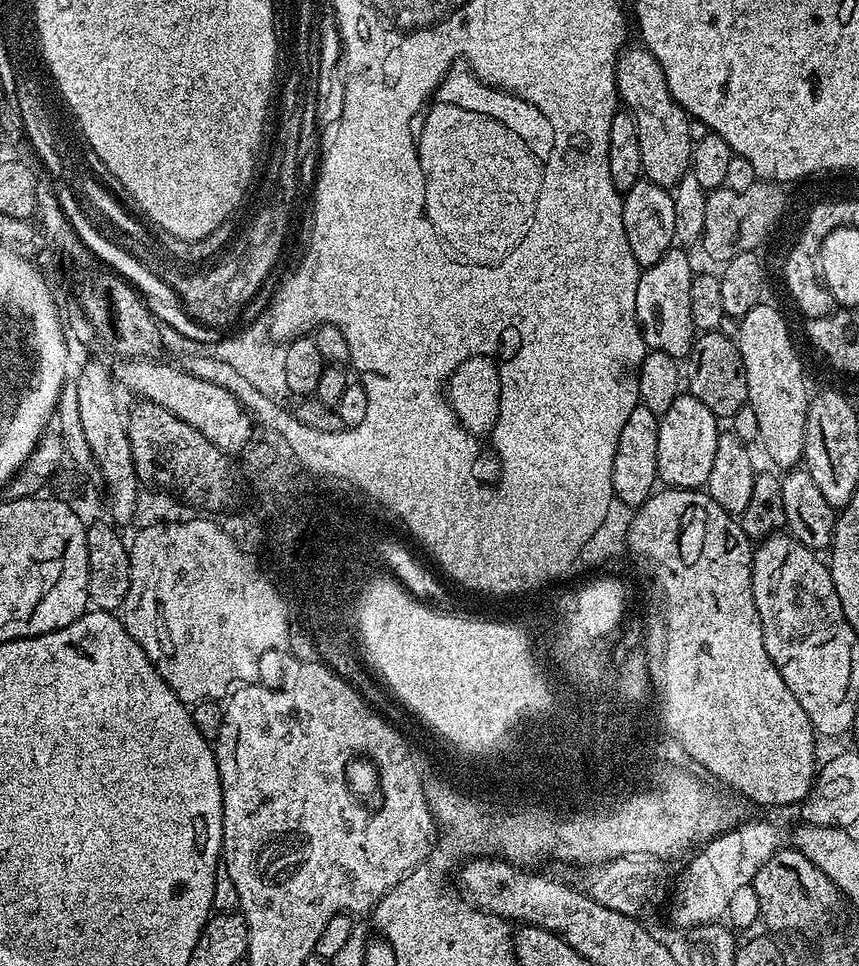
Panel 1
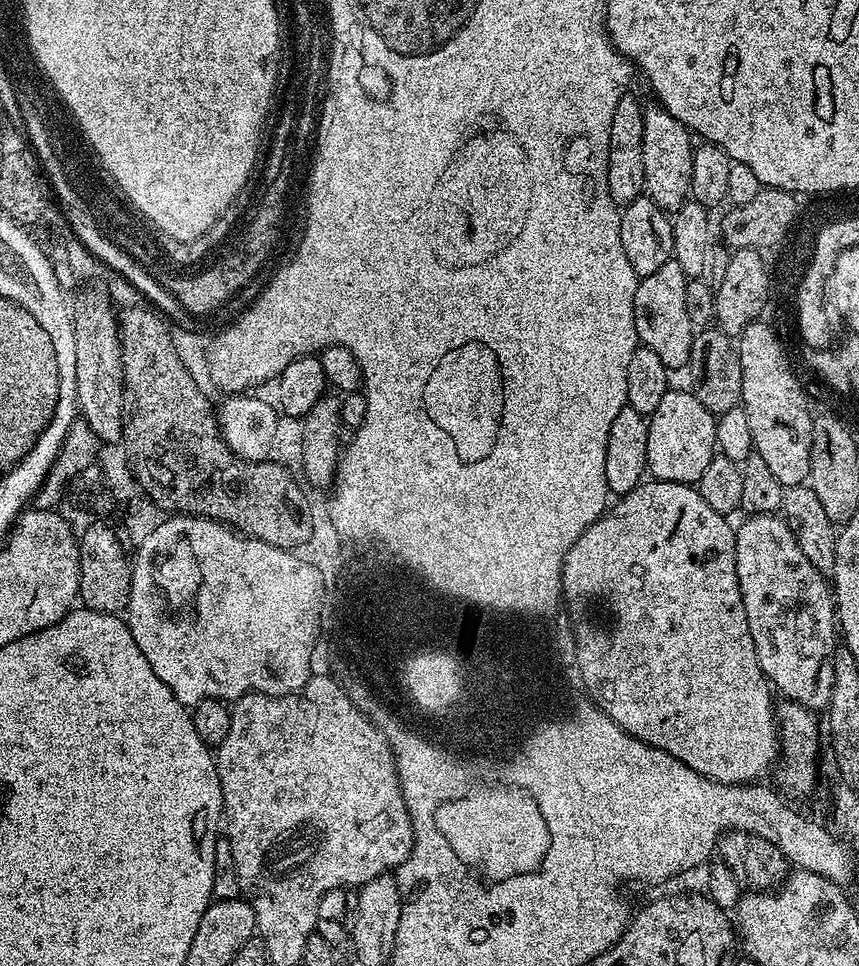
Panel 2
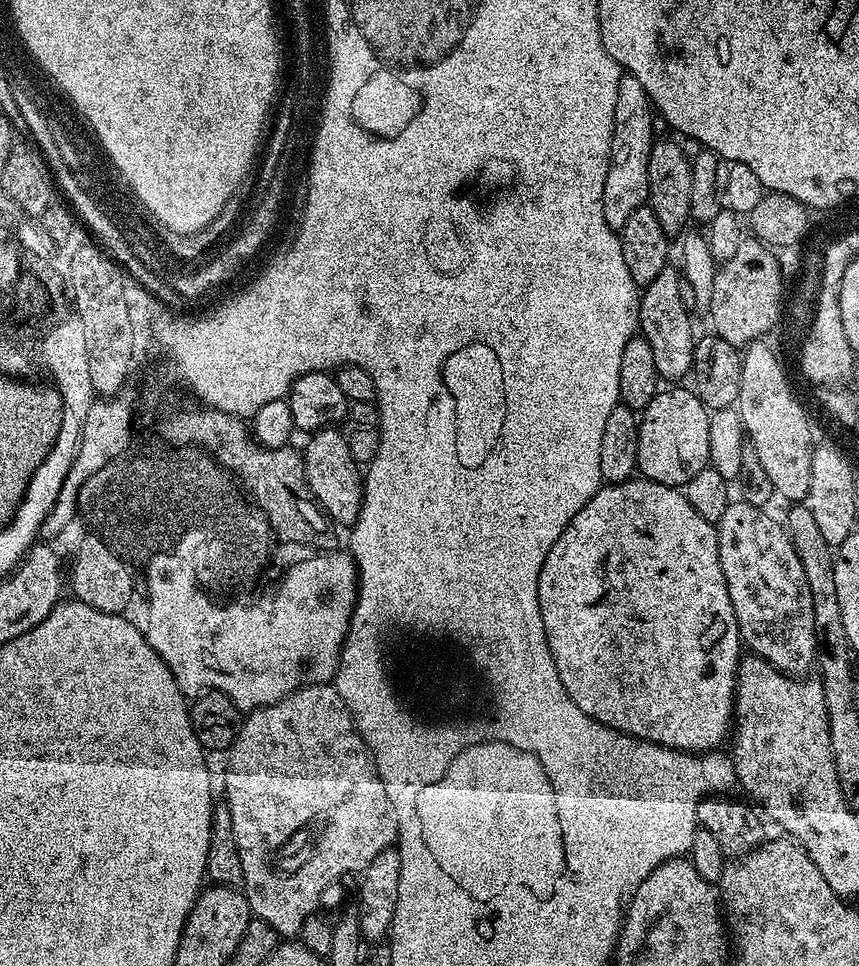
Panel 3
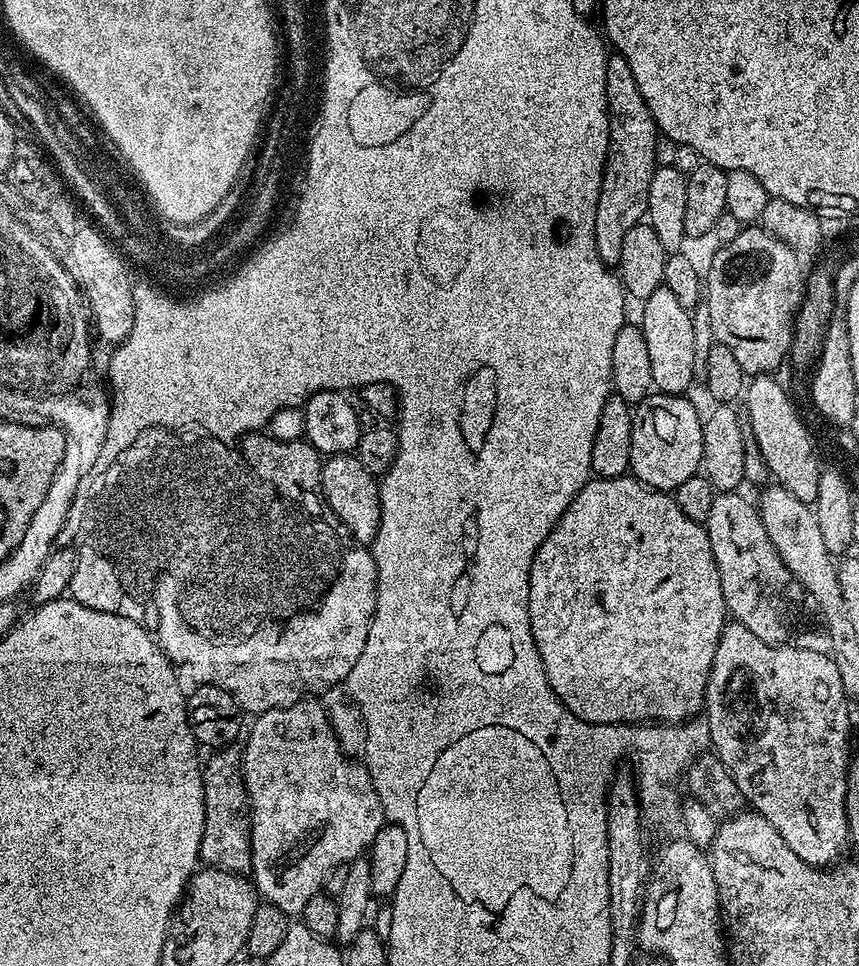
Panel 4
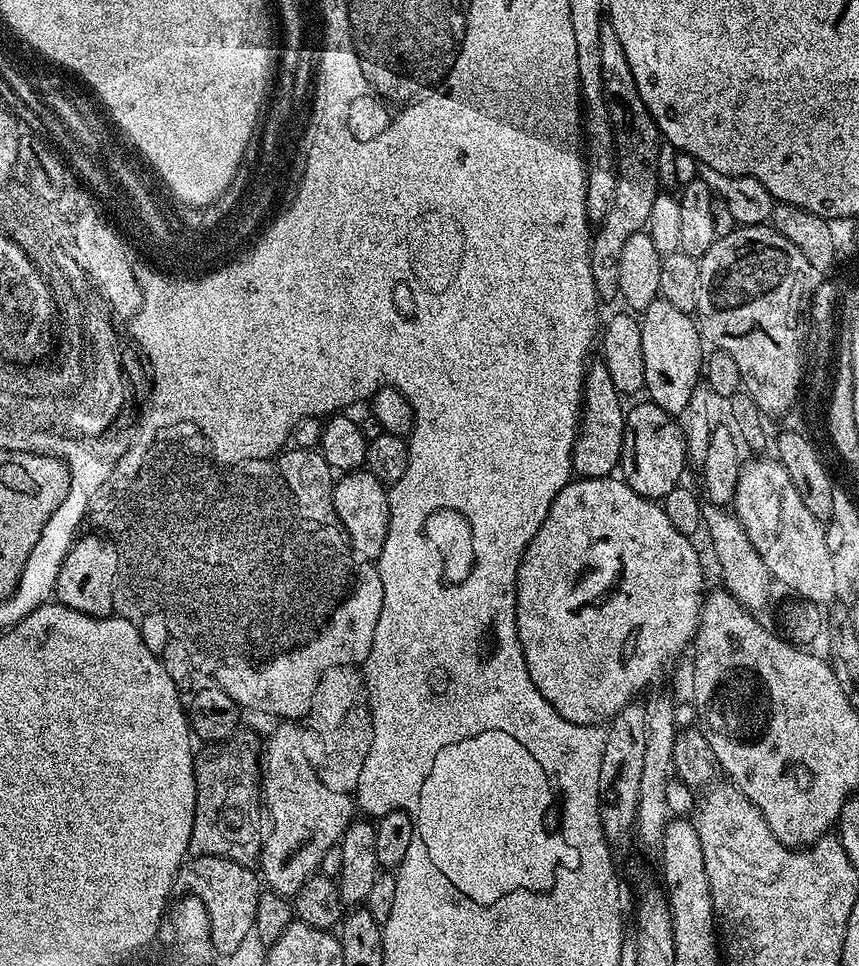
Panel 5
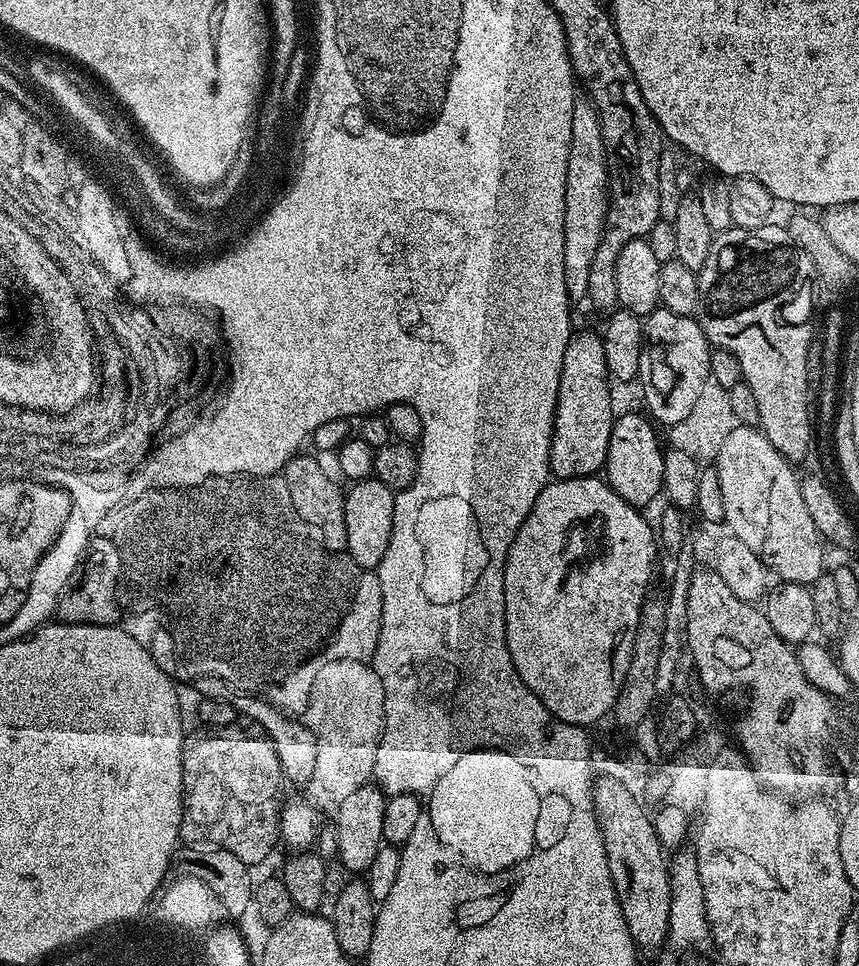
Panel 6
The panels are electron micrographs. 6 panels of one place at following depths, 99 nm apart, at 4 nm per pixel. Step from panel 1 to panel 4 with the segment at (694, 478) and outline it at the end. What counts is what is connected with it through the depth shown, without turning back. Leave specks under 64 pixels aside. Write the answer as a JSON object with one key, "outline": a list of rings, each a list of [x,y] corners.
{"outline":[[[656,392],[635,405],[632,414],[632,433],[630,434],[630,462],[628,467],[631,475],[641,480],[647,488],[656,488],[659,492],[675,493],[686,478],[697,475],[703,462],[703,424],[702,412],[691,404],[684,394]]]}

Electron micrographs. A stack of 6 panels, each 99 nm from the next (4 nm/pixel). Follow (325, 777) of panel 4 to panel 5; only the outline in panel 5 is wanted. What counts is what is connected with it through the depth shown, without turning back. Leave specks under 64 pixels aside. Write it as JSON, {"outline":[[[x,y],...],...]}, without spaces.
{"outline":[[[280,722],[277,728],[262,744],[262,765],[274,776],[288,774],[288,792],[298,798],[286,798],[273,781],[268,786],[268,797],[263,803],[269,824],[263,837],[258,872],[263,883],[273,892],[292,898],[310,877],[319,873],[320,863],[328,856],[328,851],[340,844],[344,835],[354,823],[358,808],[353,797],[346,792],[330,790],[315,772],[307,758],[306,736],[300,733],[300,724]]]}

